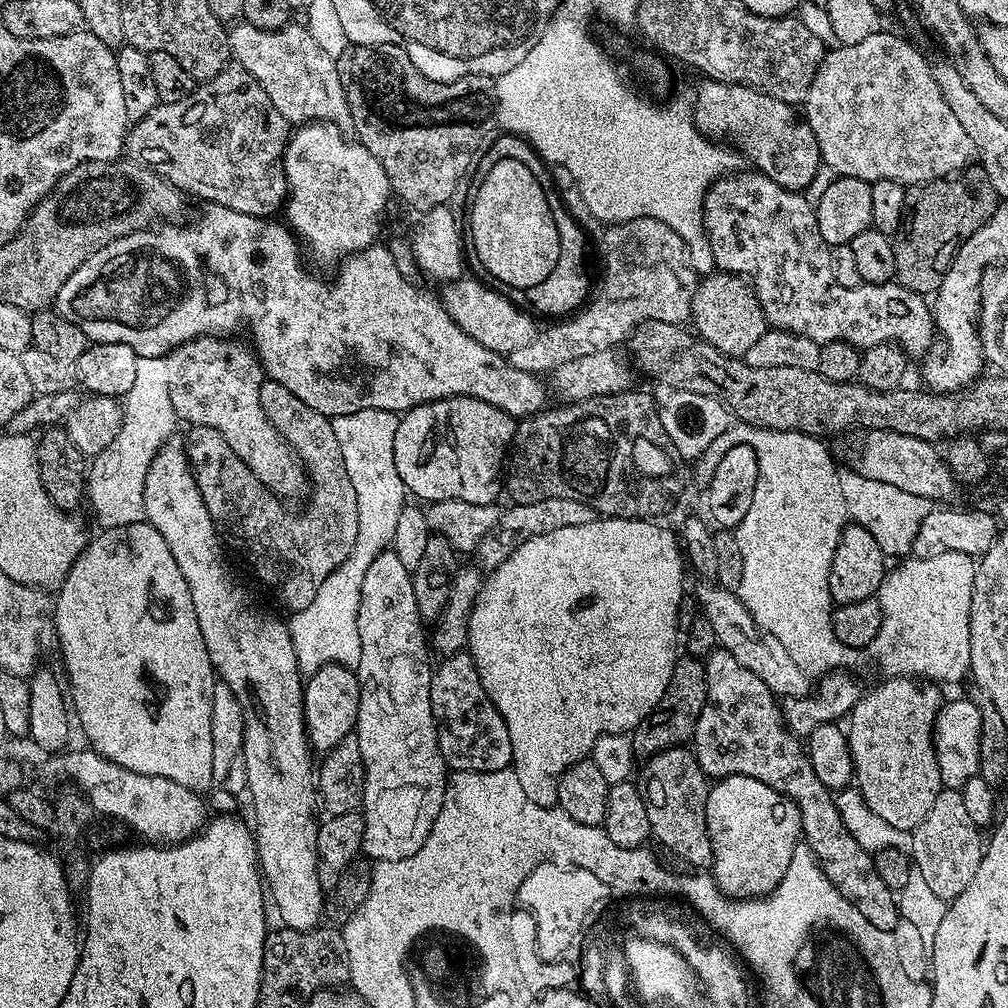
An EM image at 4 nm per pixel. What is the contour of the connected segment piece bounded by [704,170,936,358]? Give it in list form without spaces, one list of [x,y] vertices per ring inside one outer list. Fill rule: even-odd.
[[[737,170],[729,175],[722,176],[719,180],[714,181],[711,188],[709,188],[704,196],[704,235],[714,256],[716,268],[722,272],[732,272],[735,276],[742,276],[751,284],[769,325],[774,328],[781,328],[784,332],[802,334],[821,345],[840,340],[842,343],[848,343],[856,349],[863,350],[870,346],[878,346],[879,344],[896,344],[900,348],[903,348],[909,357],[923,357],[924,353],[932,347],[934,337],[936,336],[936,321],[932,318],[932,309],[929,301],[921,293],[910,290],[906,286],[895,282],[890,284],[865,284],[862,282],[853,288],[838,286],[832,278],[832,250],[818,230],[815,207],[812,207],[803,194],[791,192],[782,186],[778,186],[778,182],[766,178],[762,173],[755,170],[744,171]]]

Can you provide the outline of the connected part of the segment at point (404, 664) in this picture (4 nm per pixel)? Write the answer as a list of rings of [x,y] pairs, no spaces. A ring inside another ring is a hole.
[[[385,550],[370,562],[370,570],[366,570],[366,578],[362,578],[362,598],[358,602],[358,634],[362,638],[362,658],[355,666],[356,679],[360,681],[360,705],[356,715],[356,726],[354,735],[358,738],[358,750],[362,750],[362,762],[364,763],[364,802],[362,815],[364,817],[364,847],[363,855],[369,861],[397,860],[398,858],[410,858],[418,854],[422,842],[430,834],[434,826],[434,818],[438,818],[438,810],[442,810],[444,791],[448,785],[450,769],[444,763],[440,753],[440,743],[436,733],[436,719],[430,706],[430,682],[432,681],[433,665],[428,665],[429,645],[426,643],[425,625],[418,614],[418,606],[414,598],[414,586],[412,585],[412,572],[406,566],[402,566],[402,558],[391,550]]]

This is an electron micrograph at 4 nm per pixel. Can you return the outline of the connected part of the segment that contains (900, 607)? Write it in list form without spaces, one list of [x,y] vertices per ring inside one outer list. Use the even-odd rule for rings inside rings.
[[[944,552],[932,557],[908,558],[885,575],[878,599],[882,610],[882,626],[866,652],[876,659],[885,677],[952,676],[956,668],[964,668],[970,650],[970,598],[974,586],[976,564],[966,553]]]

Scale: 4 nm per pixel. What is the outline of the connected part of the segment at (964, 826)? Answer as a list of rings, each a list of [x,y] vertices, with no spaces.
[[[944,788],[938,798],[934,798],[934,806],[930,806],[926,818],[912,829],[912,863],[922,874],[926,886],[930,886],[930,890],[934,890],[934,894],[945,902],[958,898],[958,894],[970,886],[986,847],[985,837],[983,840],[980,832],[981,829],[968,817],[962,794],[955,788]]]

